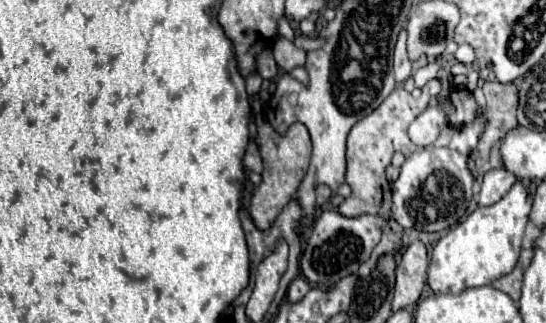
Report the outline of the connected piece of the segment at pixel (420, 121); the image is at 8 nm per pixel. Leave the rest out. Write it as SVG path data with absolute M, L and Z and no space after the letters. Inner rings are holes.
M432 107L432 109L426 109L424 113L420 113L410 129L408 129L408 135L410 135L410 141L416 145L416 147L428 147L436 141L438 133L440 133L440 127L446 125L446 119L444 119L444 113L438 109L438 107Z

